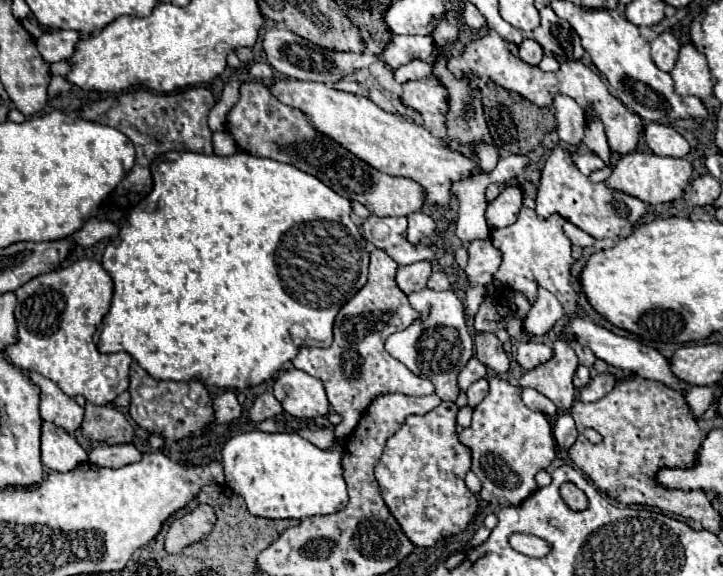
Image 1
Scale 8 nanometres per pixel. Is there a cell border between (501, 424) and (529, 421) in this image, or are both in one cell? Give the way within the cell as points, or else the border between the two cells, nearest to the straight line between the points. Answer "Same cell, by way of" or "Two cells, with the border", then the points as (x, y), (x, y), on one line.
Same cell, by way of (517, 420), (530, 426)

